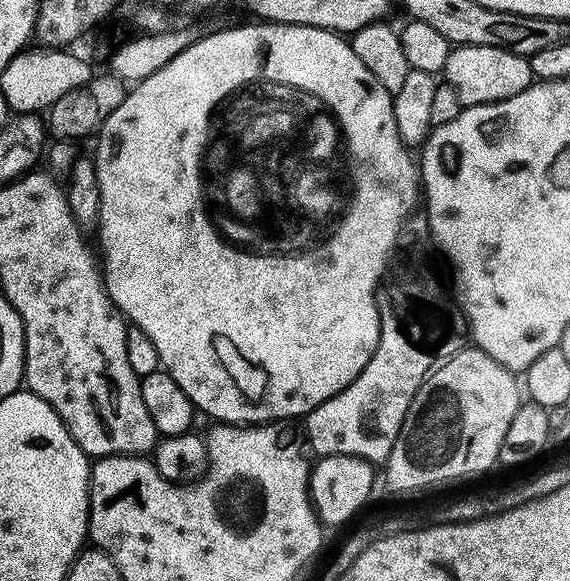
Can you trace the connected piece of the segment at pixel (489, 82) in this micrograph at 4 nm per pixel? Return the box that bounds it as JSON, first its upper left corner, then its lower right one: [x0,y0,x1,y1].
[444,45,532,108]

